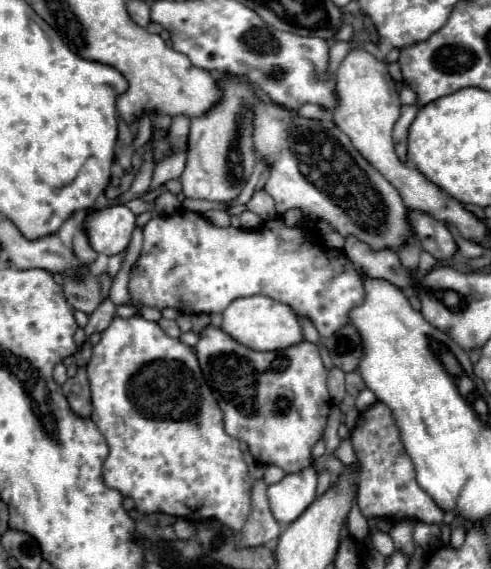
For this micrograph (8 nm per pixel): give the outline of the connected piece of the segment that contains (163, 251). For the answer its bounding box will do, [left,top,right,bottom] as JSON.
[129,210,365,338]

